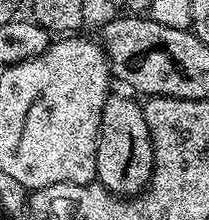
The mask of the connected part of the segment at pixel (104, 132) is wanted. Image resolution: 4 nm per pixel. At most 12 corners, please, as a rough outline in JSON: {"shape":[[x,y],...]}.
{"shape":[[108,95],[95,180],[138,196],[153,174],[143,104]]}

